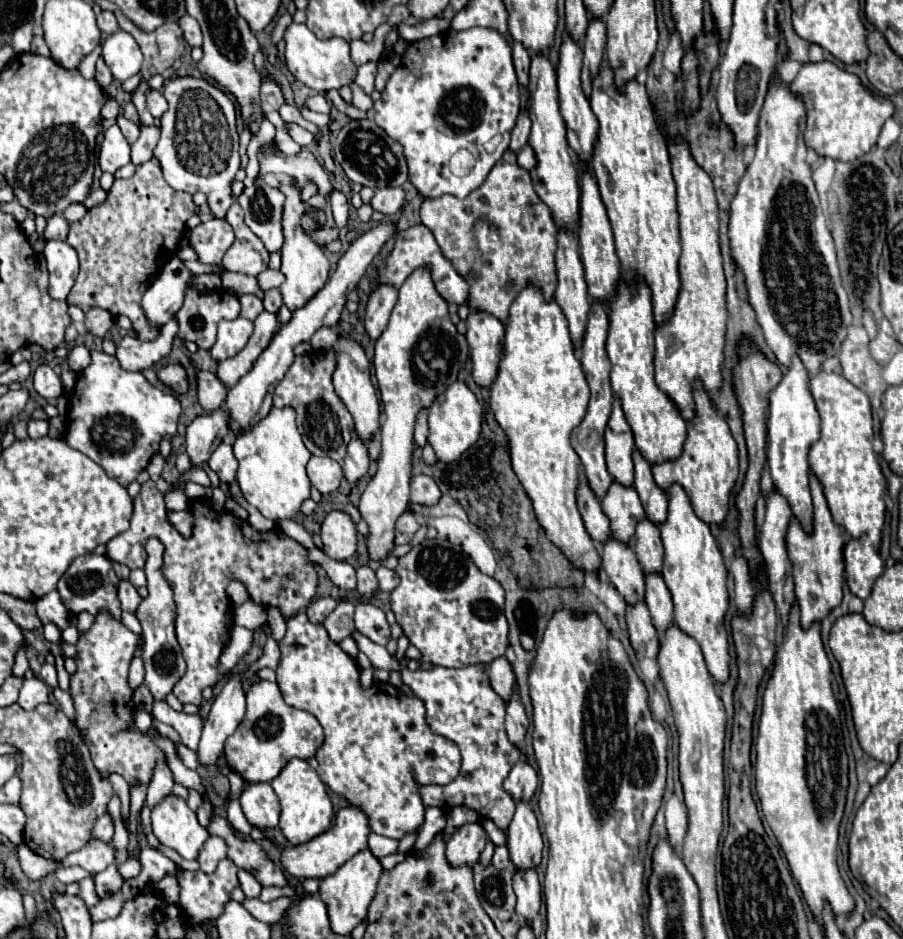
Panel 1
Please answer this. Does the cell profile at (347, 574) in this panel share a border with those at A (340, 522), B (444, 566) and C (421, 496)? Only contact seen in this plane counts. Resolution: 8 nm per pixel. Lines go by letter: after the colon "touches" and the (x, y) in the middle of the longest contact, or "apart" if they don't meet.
A: touches (333, 558)
B: apart
C: apart

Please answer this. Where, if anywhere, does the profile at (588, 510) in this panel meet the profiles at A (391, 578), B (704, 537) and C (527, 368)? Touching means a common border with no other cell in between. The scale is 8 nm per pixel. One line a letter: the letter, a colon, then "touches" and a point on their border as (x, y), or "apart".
A: apart
B: apart
C: touches (581, 515)

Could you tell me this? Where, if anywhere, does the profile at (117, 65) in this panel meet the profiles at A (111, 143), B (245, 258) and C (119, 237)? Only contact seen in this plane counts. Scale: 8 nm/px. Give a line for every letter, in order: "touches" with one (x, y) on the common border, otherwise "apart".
A: apart
B: apart
C: apart

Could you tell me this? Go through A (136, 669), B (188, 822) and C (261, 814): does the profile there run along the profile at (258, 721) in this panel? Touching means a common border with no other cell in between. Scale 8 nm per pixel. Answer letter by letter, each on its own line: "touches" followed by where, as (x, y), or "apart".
A: apart
B: apart
C: touches (260, 782)

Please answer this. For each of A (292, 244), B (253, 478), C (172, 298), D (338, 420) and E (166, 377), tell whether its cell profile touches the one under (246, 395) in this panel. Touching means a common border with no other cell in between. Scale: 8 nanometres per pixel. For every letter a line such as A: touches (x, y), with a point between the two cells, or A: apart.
A: touches (314, 294)
B: touches (255, 425)
C: apart
D: touches (279, 381)
E: apart

